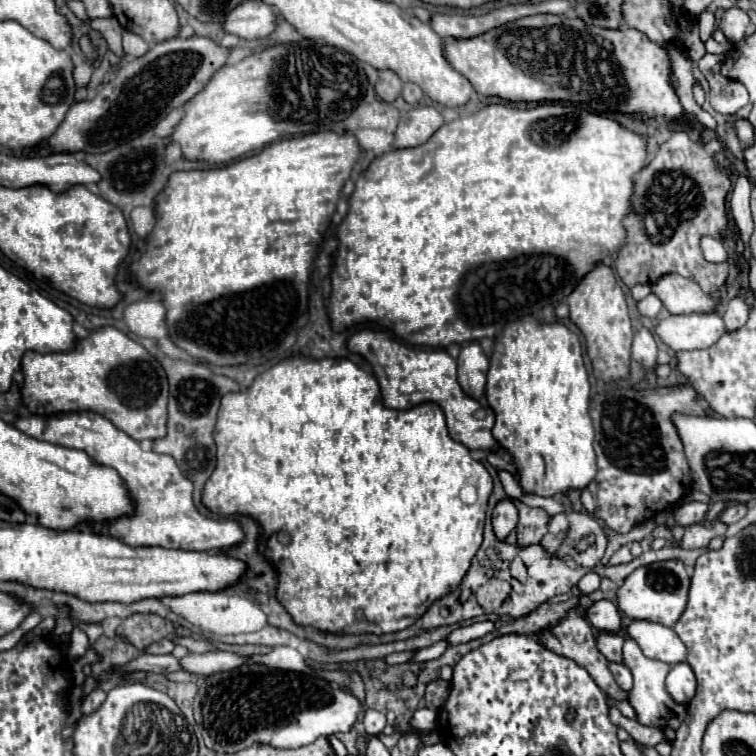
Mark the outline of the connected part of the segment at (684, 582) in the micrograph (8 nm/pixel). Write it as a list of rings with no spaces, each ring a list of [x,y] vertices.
[[[659,561],[635,569],[617,591],[617,607],[629,619],[647,619],[673,627],[685,611],[689,593],[689,575],[681,561]]]

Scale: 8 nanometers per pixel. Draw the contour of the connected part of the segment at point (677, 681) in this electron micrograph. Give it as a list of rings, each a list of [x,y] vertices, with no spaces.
[[[683,661],[683,663],[673,665],[667,679],[665,679],[665,685],[667,685],[669,695],[677,703],[689,703],[693,699],[693,695],[695,695],[695,687],[697,687],[693,669],[689,667],[689,663]]]

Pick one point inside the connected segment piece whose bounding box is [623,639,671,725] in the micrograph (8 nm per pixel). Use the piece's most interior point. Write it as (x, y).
(646, 697)

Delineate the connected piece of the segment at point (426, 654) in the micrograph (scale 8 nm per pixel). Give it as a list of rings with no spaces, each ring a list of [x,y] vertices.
[[[441,639],[439,643],[435,643],[435,645],[431,645],[431,647],[425,647],[425,649],[421,649],[417,655],[415,655],[415,659],[437,659],[437,657],[441,657],[443,655],[443,651],[447,649],[447,639]]]

